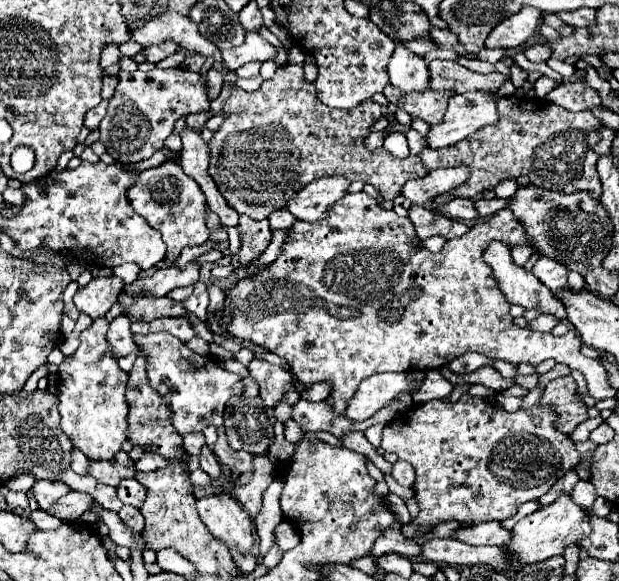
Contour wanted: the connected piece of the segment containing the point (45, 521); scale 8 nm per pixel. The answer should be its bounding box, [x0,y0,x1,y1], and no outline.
[30,510,62,530]

